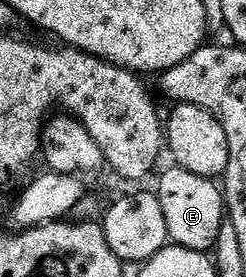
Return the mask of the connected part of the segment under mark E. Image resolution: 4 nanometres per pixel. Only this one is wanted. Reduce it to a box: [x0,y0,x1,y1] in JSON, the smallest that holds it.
[156,165,228,252]

